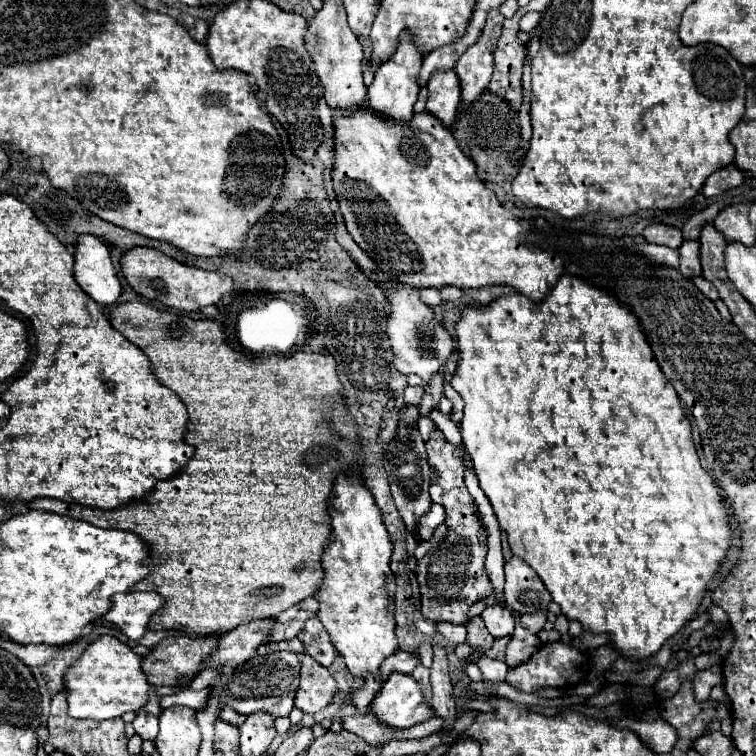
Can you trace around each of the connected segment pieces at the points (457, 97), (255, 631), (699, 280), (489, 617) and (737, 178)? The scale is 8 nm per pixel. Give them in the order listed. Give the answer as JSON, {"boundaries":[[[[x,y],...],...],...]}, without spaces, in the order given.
{"boundaries":[[[[453,68],[433,72],[427,86],[429,86],[429,100],[425,110],[437,116],[445,126],[451,126],[453,116],[457,114],[457,108],[461,104],[461,84],[457,72]]],[[[259,618],[221,634],[221,644],[211,656],[209,666],[239,666],[253,658],[259,646],[267,644],[267,636],[275,624],[275,618]]],[[[697,276],[697,278],[693,278],[693,282],[695,282],[695,286],[709,298],[709,300],[713,300],[713,302],[717,302],[719,300],[719,294],[717,294],[717,290],[703,278],[703,276]]],[[[487,606],[487,608],[481,612],[481,620],[485,622],[489,634],[495,636],[495,638],[513,634],[515,618],[513,618],[511,610],[505,608],[505,606]]],[[[729,164],[725,168],[719,168],[717,172],[713,172],[705,186],[703,186],[703,194],[705,196],[715,196],[721,194],[733,186],[739,186],[743,182],[743,170],[739,170],[735,164]]]]}

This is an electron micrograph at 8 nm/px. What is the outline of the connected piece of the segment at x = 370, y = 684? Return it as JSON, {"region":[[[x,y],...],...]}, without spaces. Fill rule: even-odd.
{"region":[[[367,678],[363,690],[353,692],[351,700],[353,700],[355,706],[361,710],[361,714],[365,714],[365,712],[369,710],[369,702],[375,698],[375,692],[377,692],[377,690],[379,690],[379,682],[375,682],[373,678]]]}

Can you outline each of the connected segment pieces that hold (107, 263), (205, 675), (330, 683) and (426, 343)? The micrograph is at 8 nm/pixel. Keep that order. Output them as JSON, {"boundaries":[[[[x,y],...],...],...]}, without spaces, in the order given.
{"boundaries":[[[[85,234],[77,240],[75,280],[101,306],[115,306],[123,294],[109,250],[93,234]]],[[[204,669],[191,683],[190,690],[201,690],[209,686],[210,681],[215,678],[219,673],[220,669]]],[[[309,654],[301,656],[301,682],[295,696],[295,706],[305,714],[317,714],[325,710],[339,694],[333,674],[317,664]]],[[[381,274],[381,288],[387,292],[389,300],[391,300],[391,318],[387,324],[387,334],[391,338],[391,348],[395,352],[393,356],[393,364],[395,368],[409,376],[409,374],[417,374],[423,384],[429,384],[431,378],[441,372],[447,364],[447,360],[453,354],[453,338],[447,334],[447,330],[439,324],[439,320],[433,314],[433,308],[423,304],[419,300],[419,296],[415,292],[411,292],[411,288],[405,288],[401,284],[397,284],[395,288],[387,286],[389,278]]]]}

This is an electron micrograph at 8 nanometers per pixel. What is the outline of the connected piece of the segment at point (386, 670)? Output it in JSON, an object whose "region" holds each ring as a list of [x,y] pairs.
{"region":[[[399,650],[397,654],[389,656],[383,664],[383,678],[387,678],[391,672],[399,672],[399,674],[413,674],[415,666],[419,664],[419,654],[417,652],[403,652]]]}

